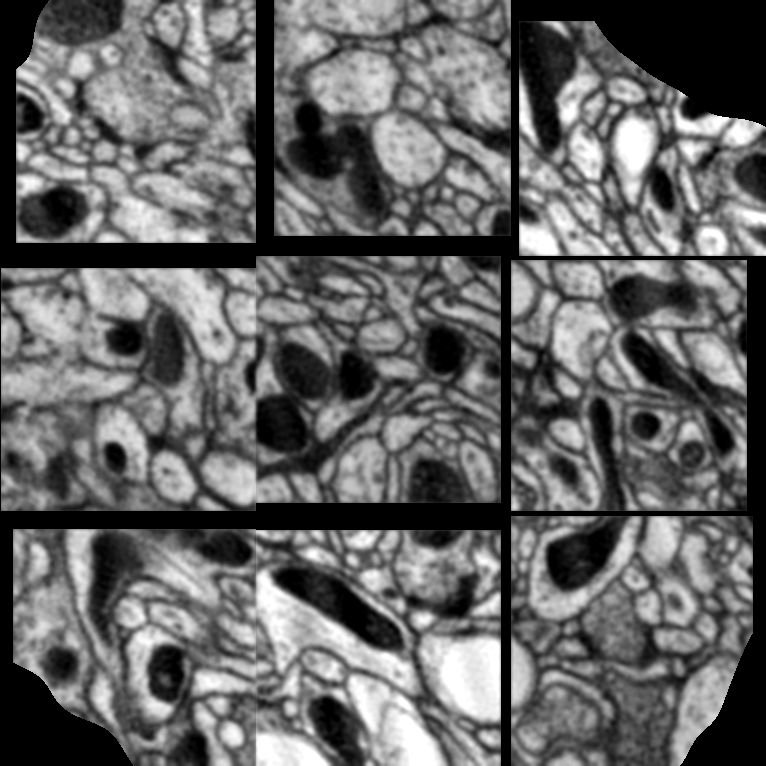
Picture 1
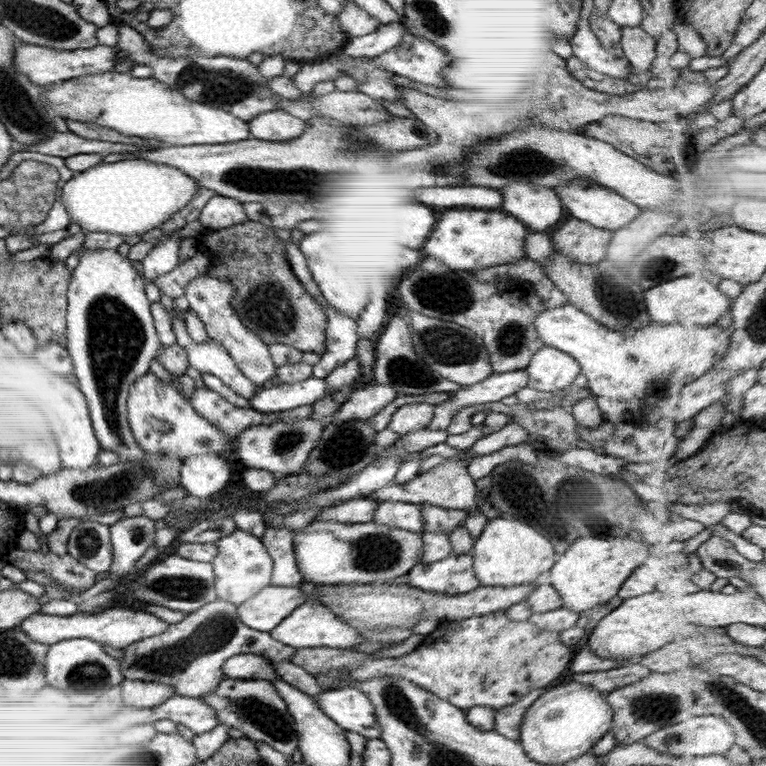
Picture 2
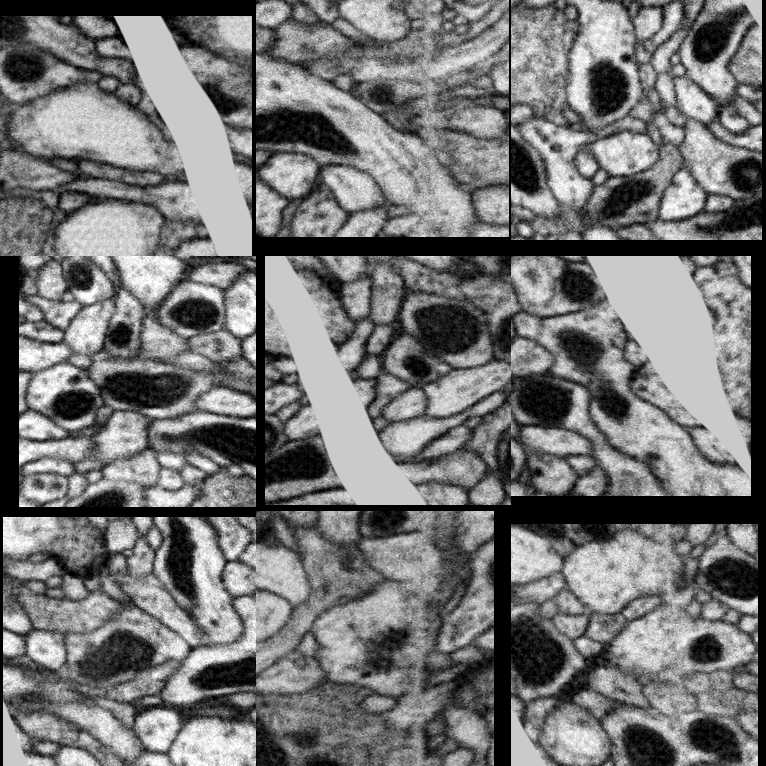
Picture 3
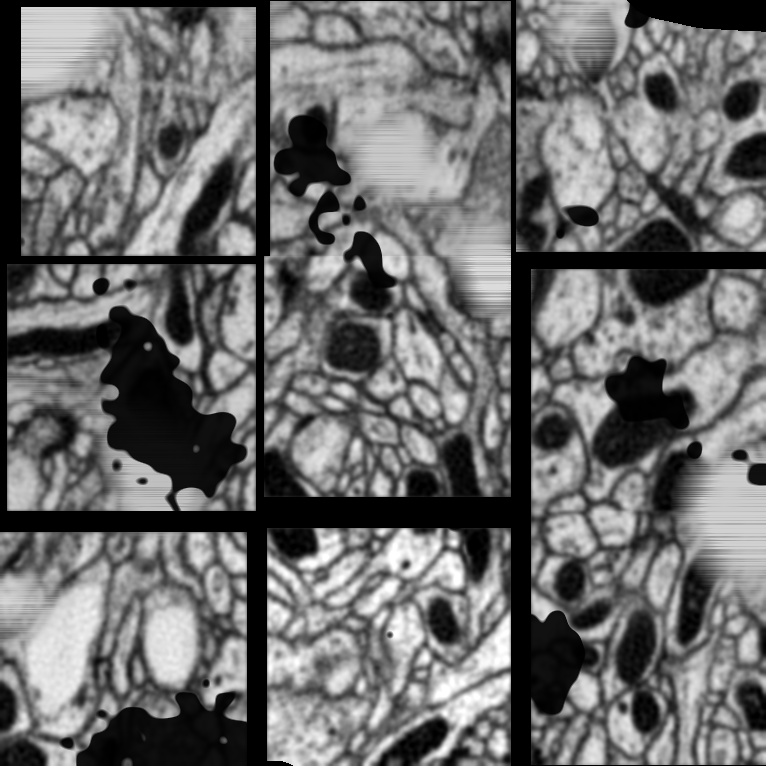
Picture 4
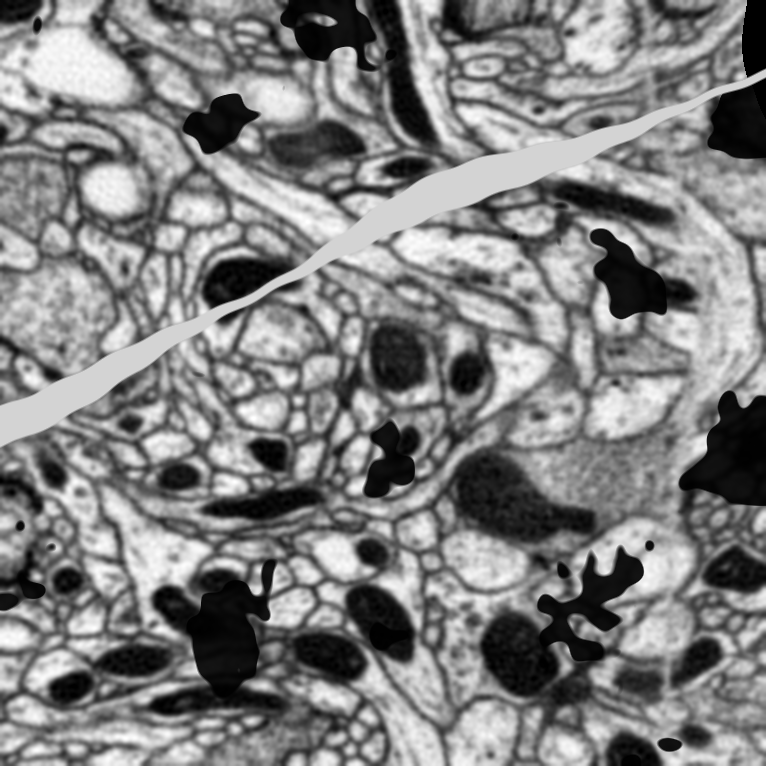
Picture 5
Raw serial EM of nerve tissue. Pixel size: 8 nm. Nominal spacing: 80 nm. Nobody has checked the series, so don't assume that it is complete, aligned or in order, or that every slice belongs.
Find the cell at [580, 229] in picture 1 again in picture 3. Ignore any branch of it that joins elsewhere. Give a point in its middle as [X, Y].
[523, 357]

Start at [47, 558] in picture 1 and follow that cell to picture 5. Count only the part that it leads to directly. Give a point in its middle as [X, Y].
[598, 38]

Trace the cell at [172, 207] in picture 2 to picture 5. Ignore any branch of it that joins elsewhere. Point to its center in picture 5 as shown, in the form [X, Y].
[114, 190]

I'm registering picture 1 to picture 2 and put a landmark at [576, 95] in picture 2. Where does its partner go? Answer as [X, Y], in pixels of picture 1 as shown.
[75, 540]

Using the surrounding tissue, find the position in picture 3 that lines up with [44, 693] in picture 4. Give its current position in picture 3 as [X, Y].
[44, 109]

